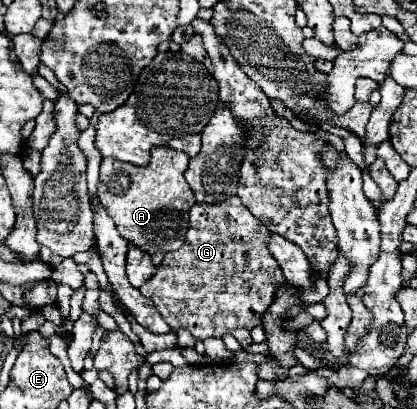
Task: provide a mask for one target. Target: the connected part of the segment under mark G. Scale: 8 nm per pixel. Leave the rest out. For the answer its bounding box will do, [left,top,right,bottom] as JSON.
[141,196,285,348]

